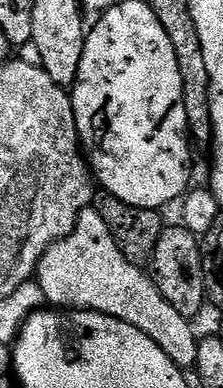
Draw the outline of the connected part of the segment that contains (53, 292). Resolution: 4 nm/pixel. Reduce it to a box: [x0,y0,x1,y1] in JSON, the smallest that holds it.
[35,206,199,370]

